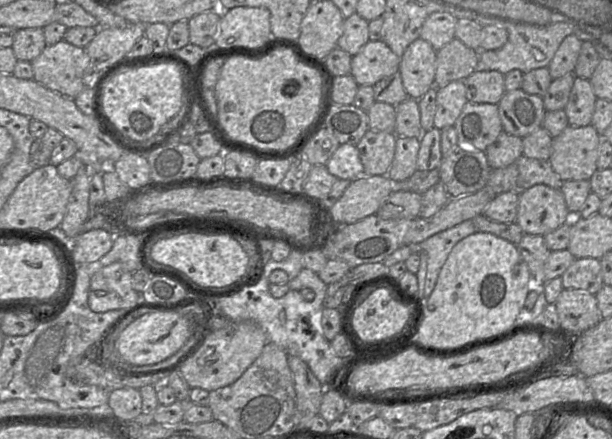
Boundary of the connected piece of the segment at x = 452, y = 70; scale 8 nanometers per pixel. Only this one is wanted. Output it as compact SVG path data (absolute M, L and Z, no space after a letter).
M453 38L436 51L434 86L442 88L454 80L464 80L476 70L480 50L474 50Z

